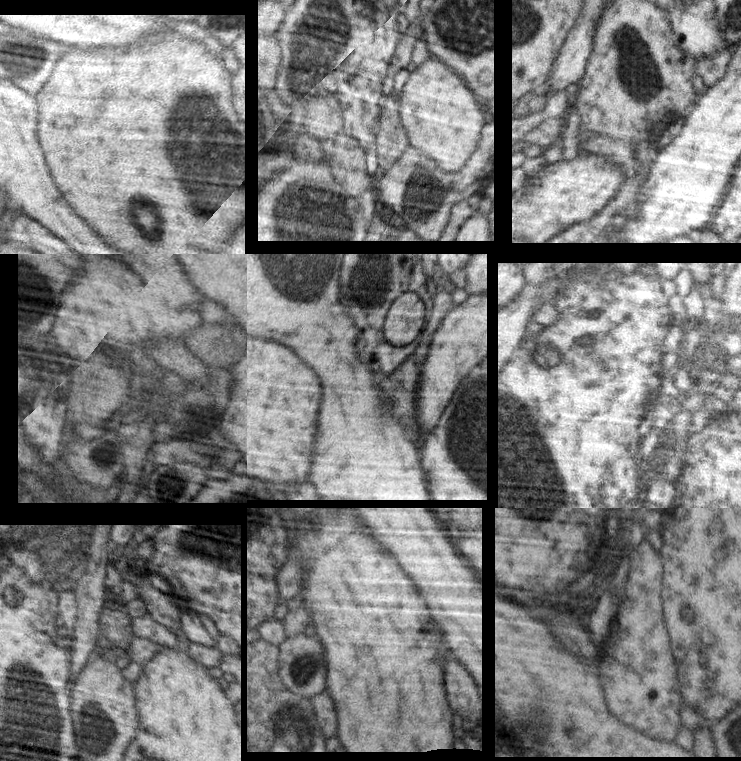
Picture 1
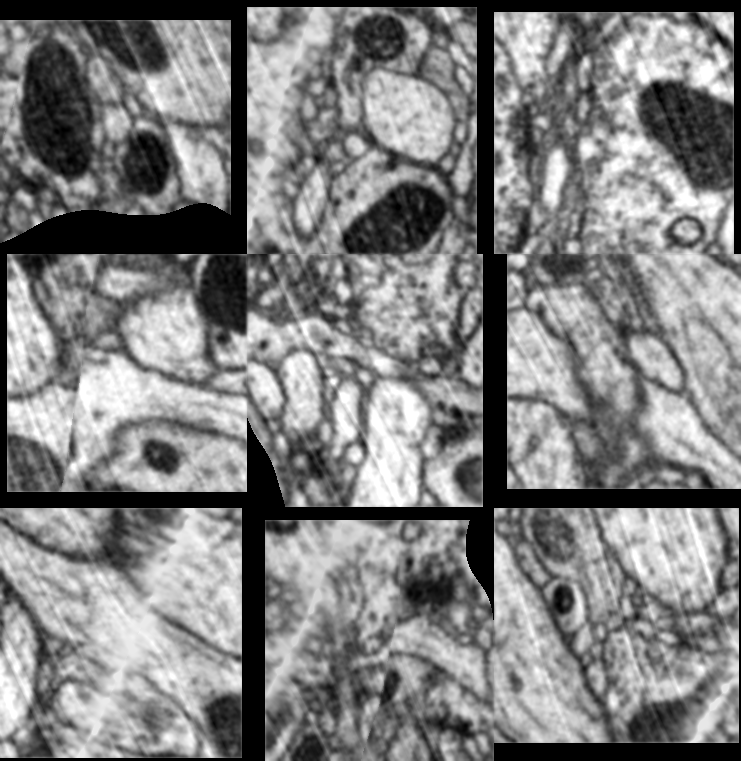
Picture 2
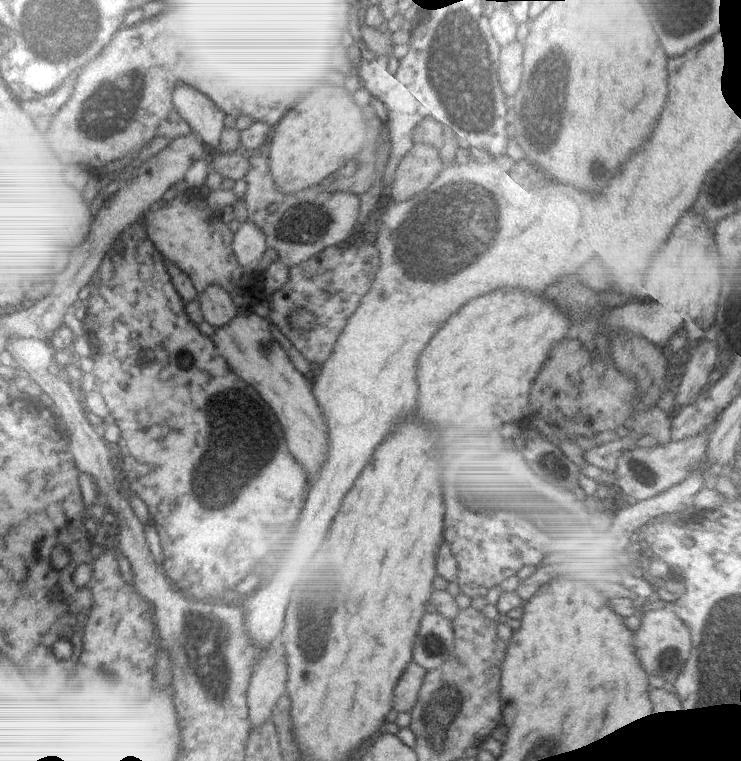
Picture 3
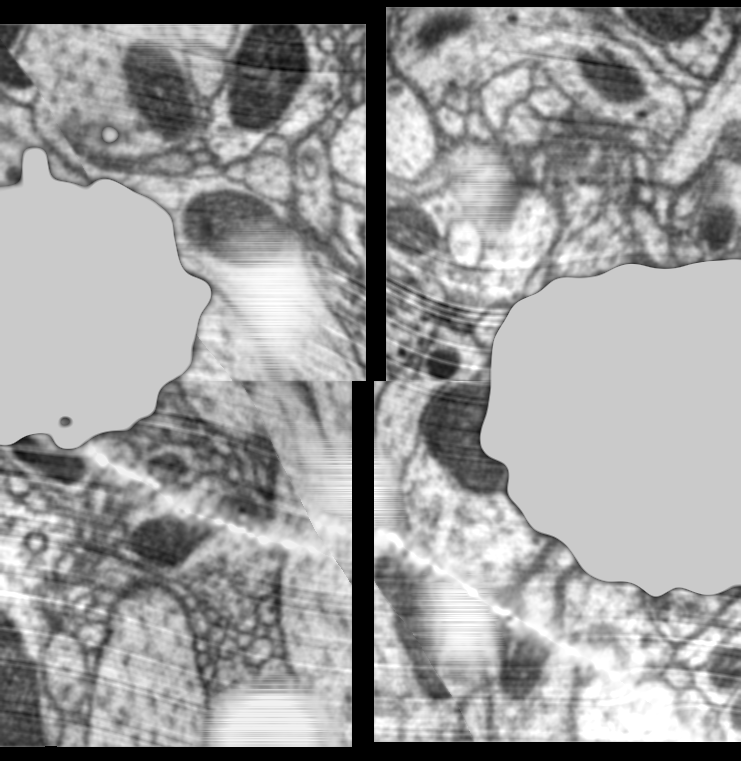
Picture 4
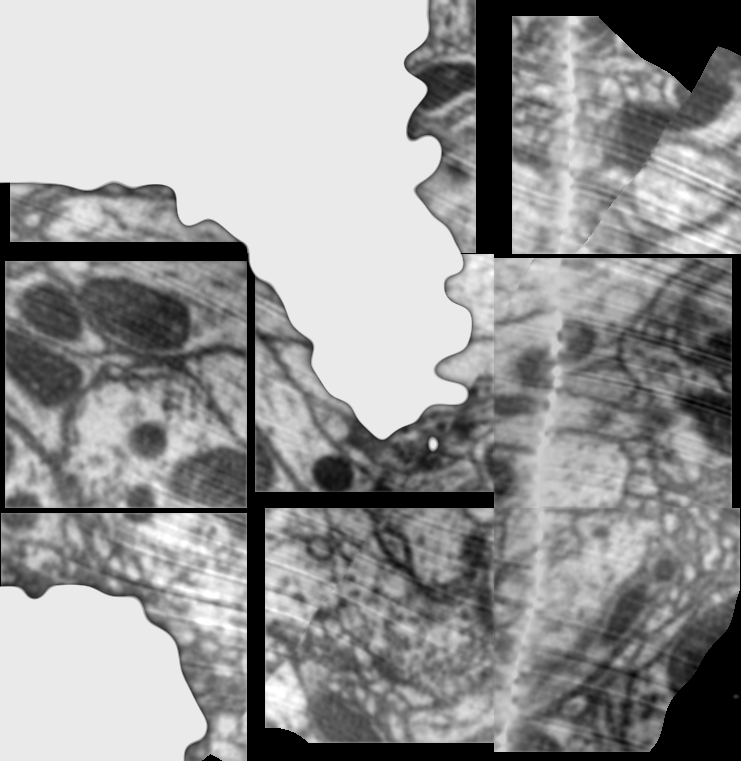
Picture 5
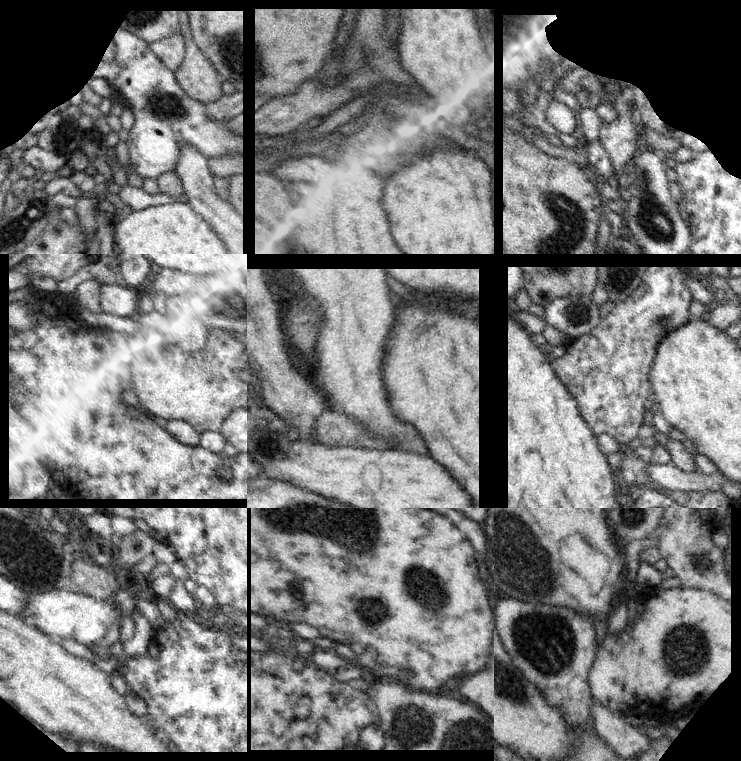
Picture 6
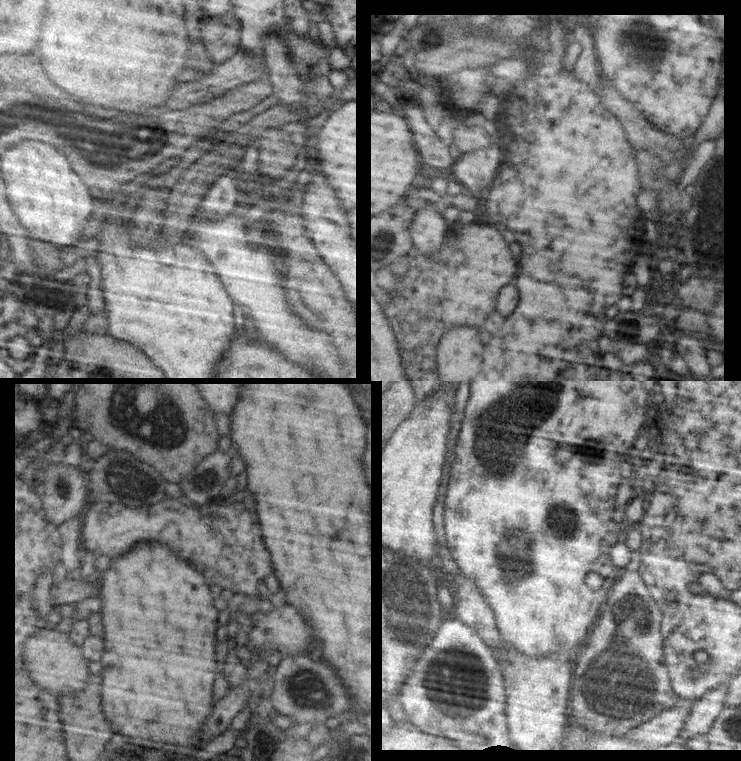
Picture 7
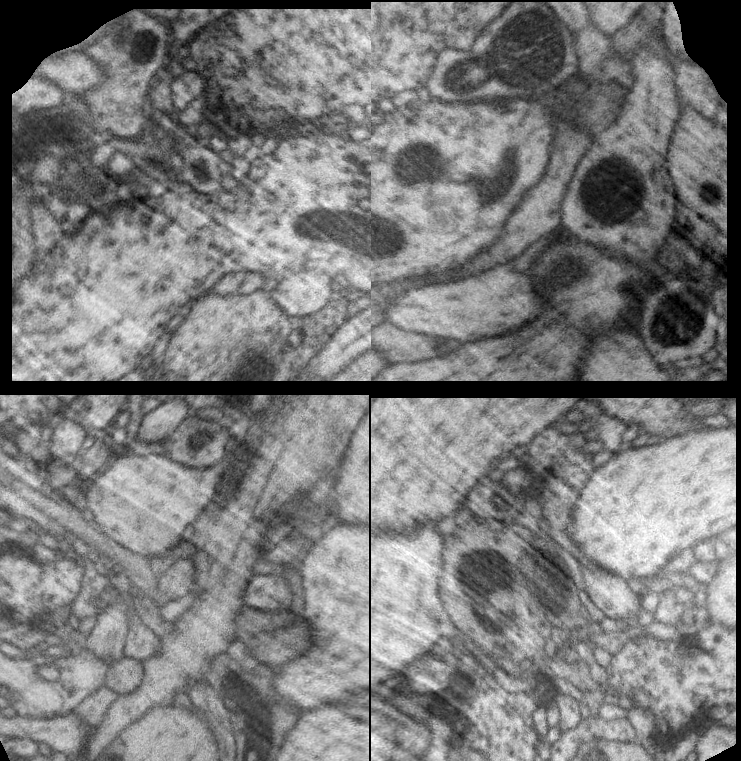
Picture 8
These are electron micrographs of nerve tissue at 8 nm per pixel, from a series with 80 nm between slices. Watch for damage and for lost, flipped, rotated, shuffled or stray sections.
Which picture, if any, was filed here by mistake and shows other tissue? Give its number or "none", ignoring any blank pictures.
none

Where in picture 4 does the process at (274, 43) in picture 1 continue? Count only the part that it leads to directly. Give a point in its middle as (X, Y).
(207, 66)

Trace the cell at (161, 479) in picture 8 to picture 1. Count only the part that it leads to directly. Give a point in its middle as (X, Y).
(438, 112)

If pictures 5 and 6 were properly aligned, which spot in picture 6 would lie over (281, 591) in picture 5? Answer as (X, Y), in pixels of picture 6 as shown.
(197, 532)

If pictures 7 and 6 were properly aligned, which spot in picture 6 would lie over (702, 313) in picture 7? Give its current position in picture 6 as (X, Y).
(83, 592)

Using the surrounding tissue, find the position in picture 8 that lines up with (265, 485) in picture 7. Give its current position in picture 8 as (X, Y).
(477, 452)

